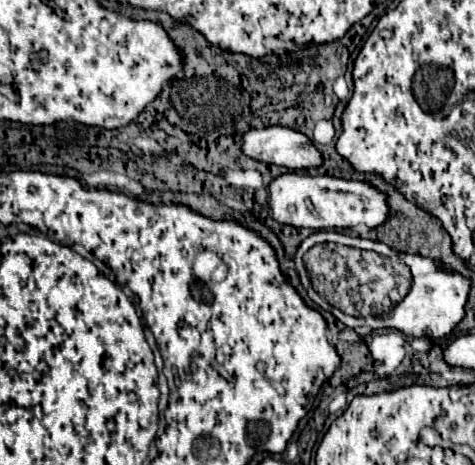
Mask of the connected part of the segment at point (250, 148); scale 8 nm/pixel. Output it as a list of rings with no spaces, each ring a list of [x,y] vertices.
[[[285,126],[249,130],[243,136],[243,152],[255,160],[291,170],[307,170],[323,164],[323,154],[315,144],[303,132]]]

